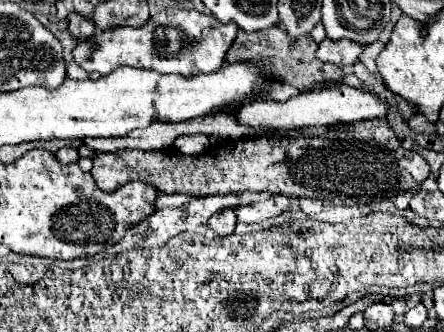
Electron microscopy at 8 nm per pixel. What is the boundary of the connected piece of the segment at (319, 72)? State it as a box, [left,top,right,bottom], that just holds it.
[226,26,344,88]

